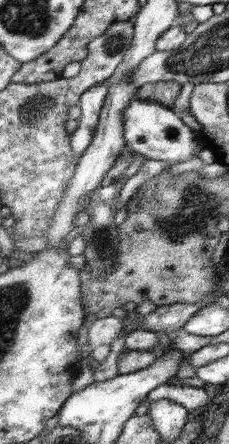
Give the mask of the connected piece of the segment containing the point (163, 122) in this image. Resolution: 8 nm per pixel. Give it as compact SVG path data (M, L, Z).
M137 92L134 93L132 101L128 101L128 105L124 107L122 130L126 147L130 148L133 154L142 154L150 160L166 160L170 164L192 158L198 143L202 142L197 132L194 132L174 109L166 107L160 101L146 101L138 97Z

